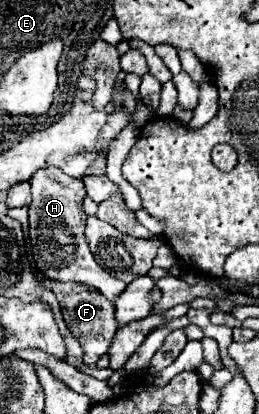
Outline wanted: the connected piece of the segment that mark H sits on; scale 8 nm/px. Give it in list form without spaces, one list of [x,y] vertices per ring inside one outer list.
[[[47,166],[37,170],[31,176],[31,210],[29,210],[29,238],[31,238],[31,248],[33,248],[33,258],[37,270],[47,276],[49,280],[59,280],[59,282],[79,282],[97,288],[107,300],[115,300],[125,288],[125,282],[109,276],[109,272],[101,270],[99,264],[95,262],[89,246],[85,244],[83,228],[87,214],[81,208],[83,198],[87,196],[83,180],[81,178],[71,178],[59,168]]]

